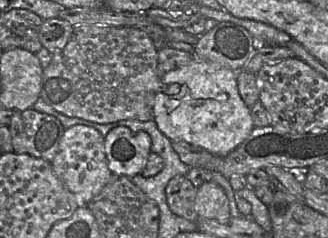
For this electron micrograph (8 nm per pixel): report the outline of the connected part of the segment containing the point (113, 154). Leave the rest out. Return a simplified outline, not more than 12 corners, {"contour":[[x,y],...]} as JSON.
{"contour":[[119,126],[105,135],[113,174],[142,175],[151,152],[145,131]]}

